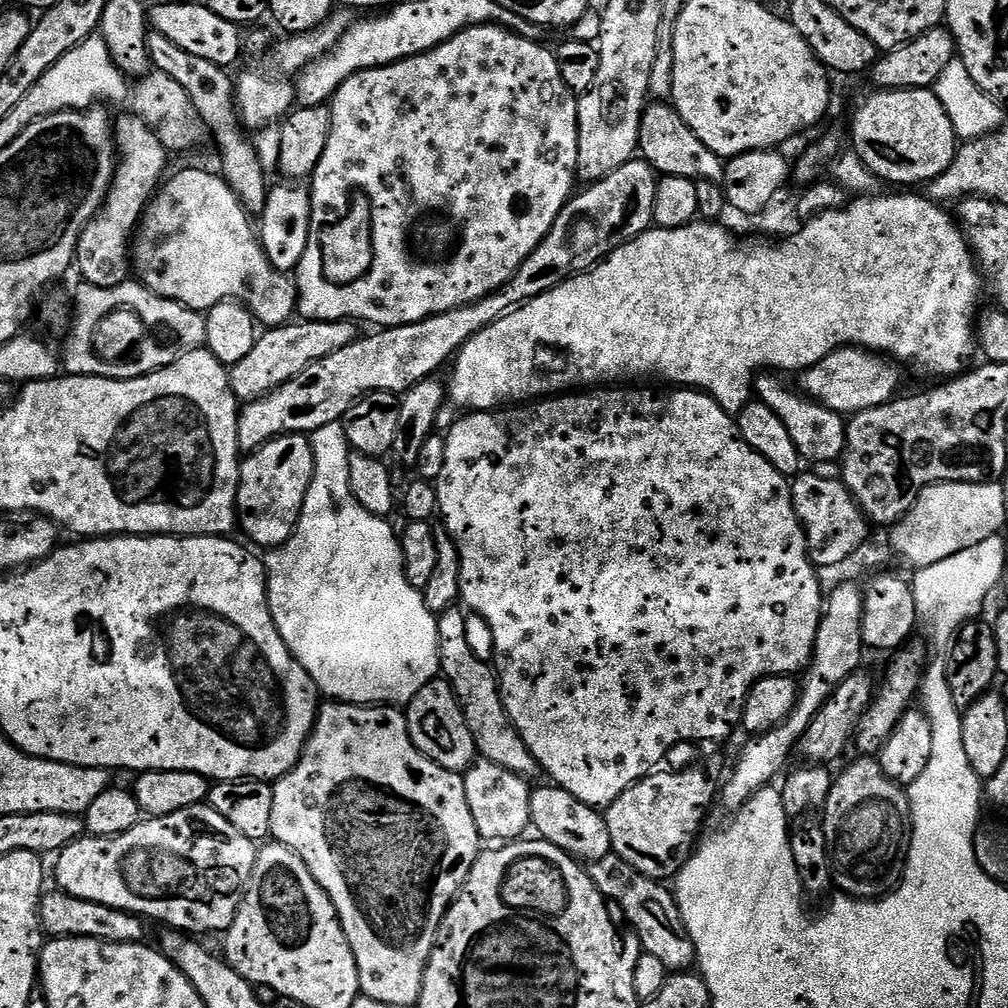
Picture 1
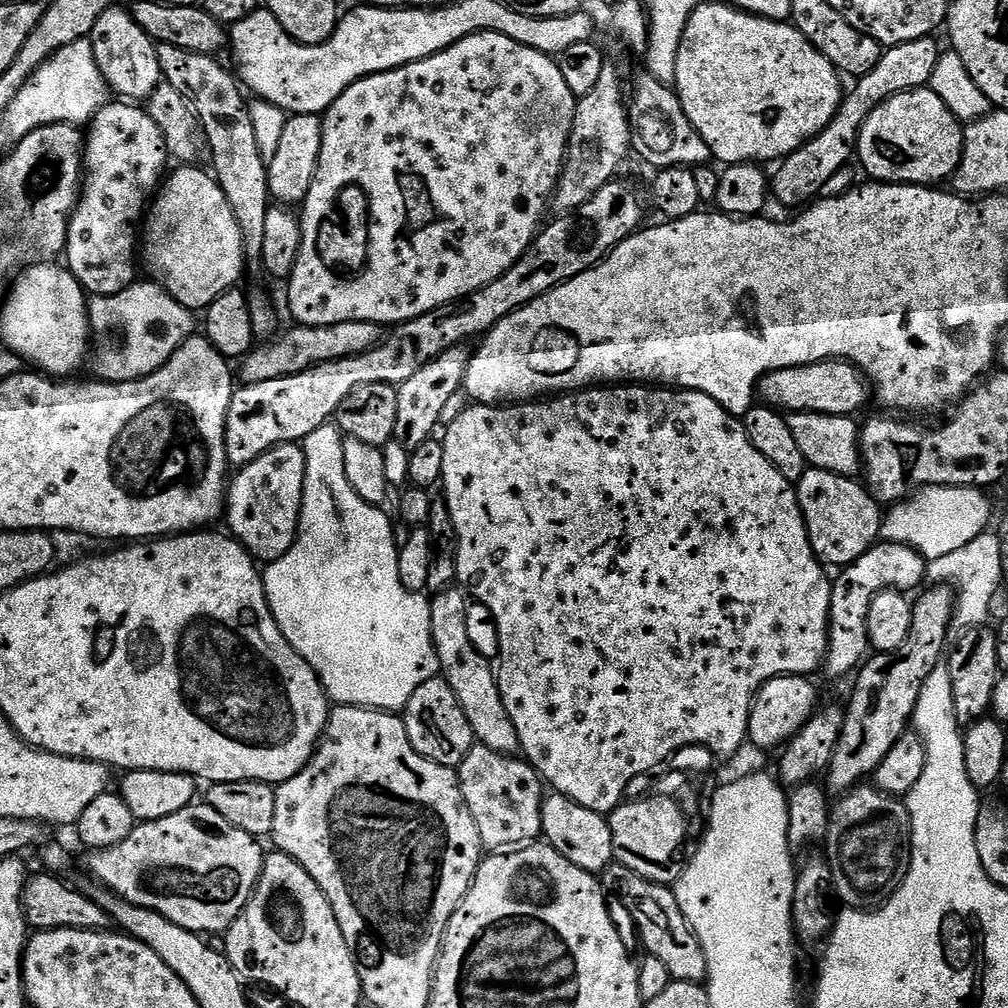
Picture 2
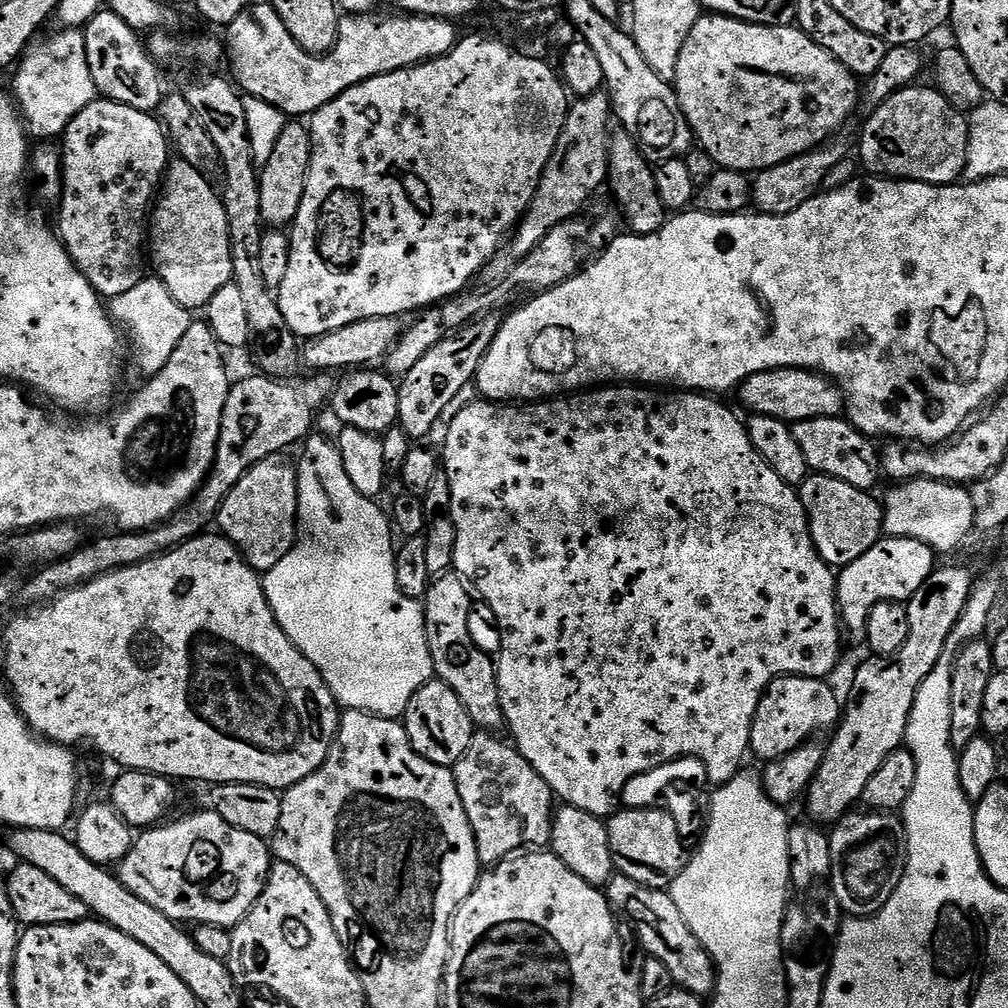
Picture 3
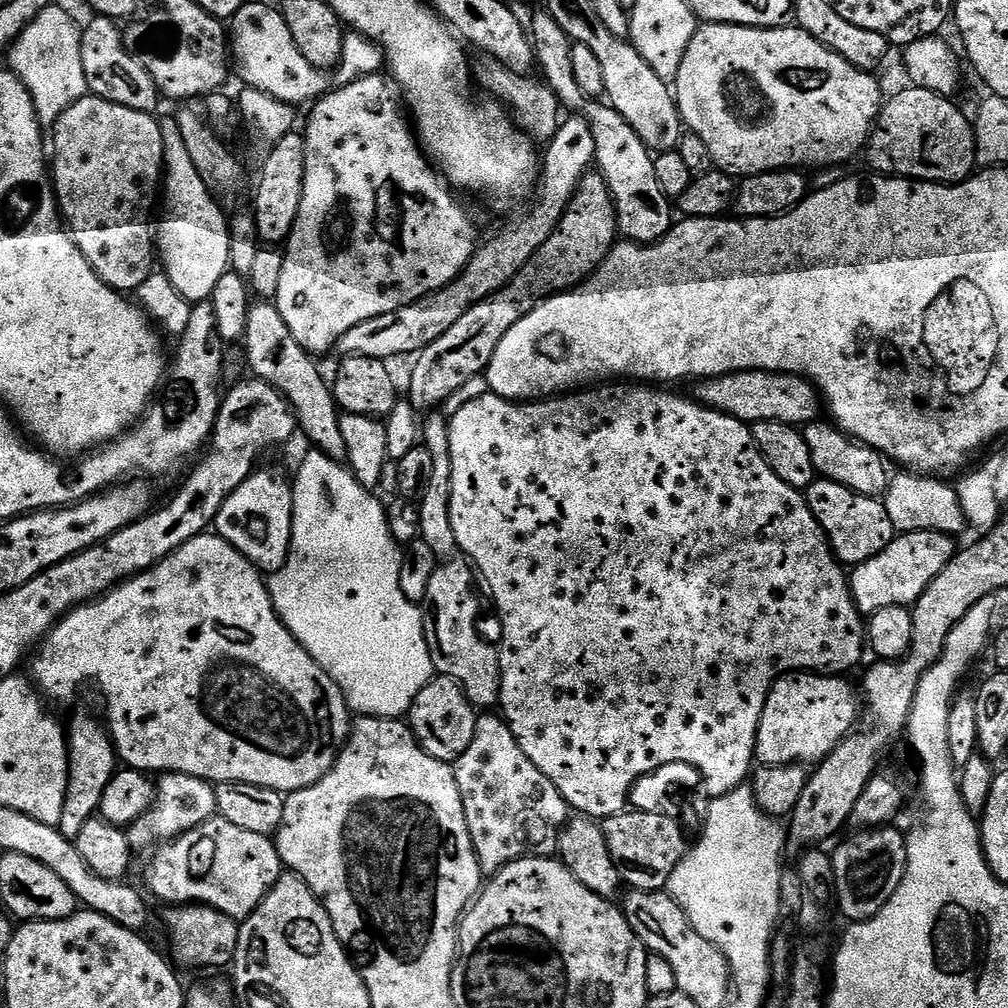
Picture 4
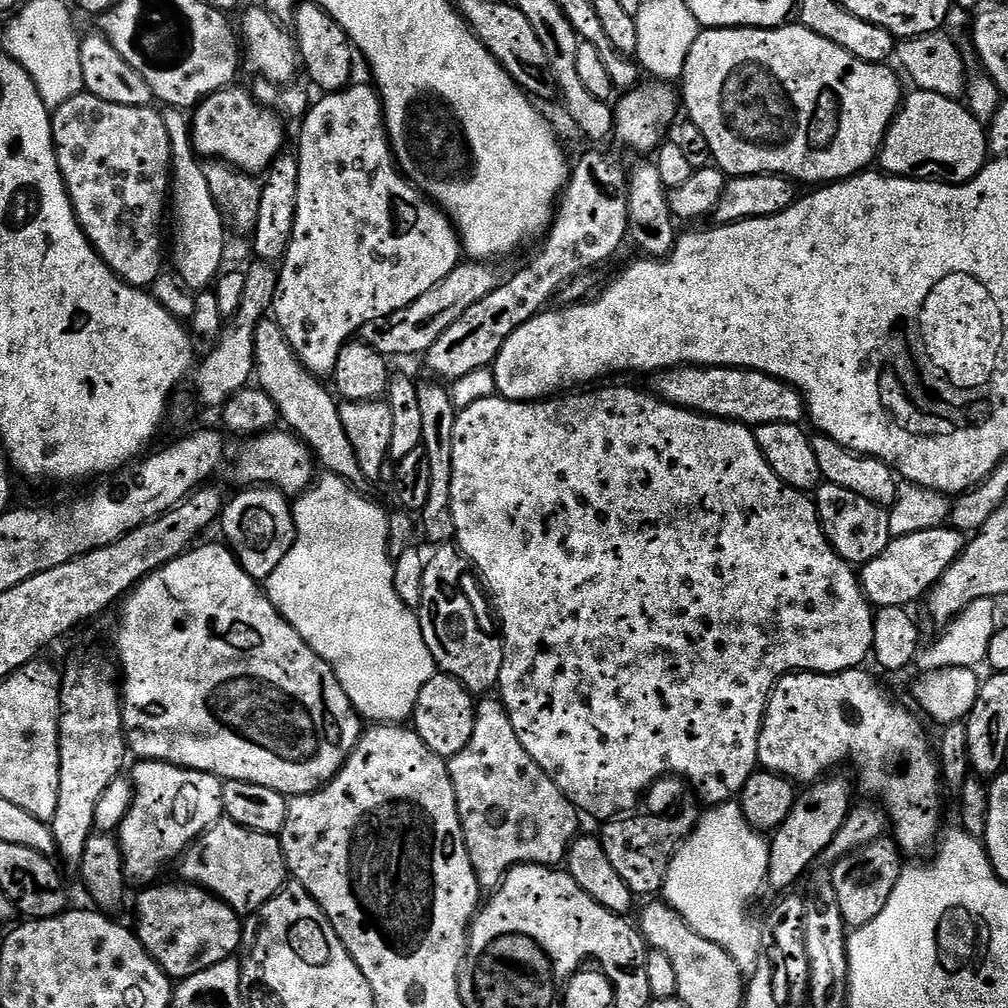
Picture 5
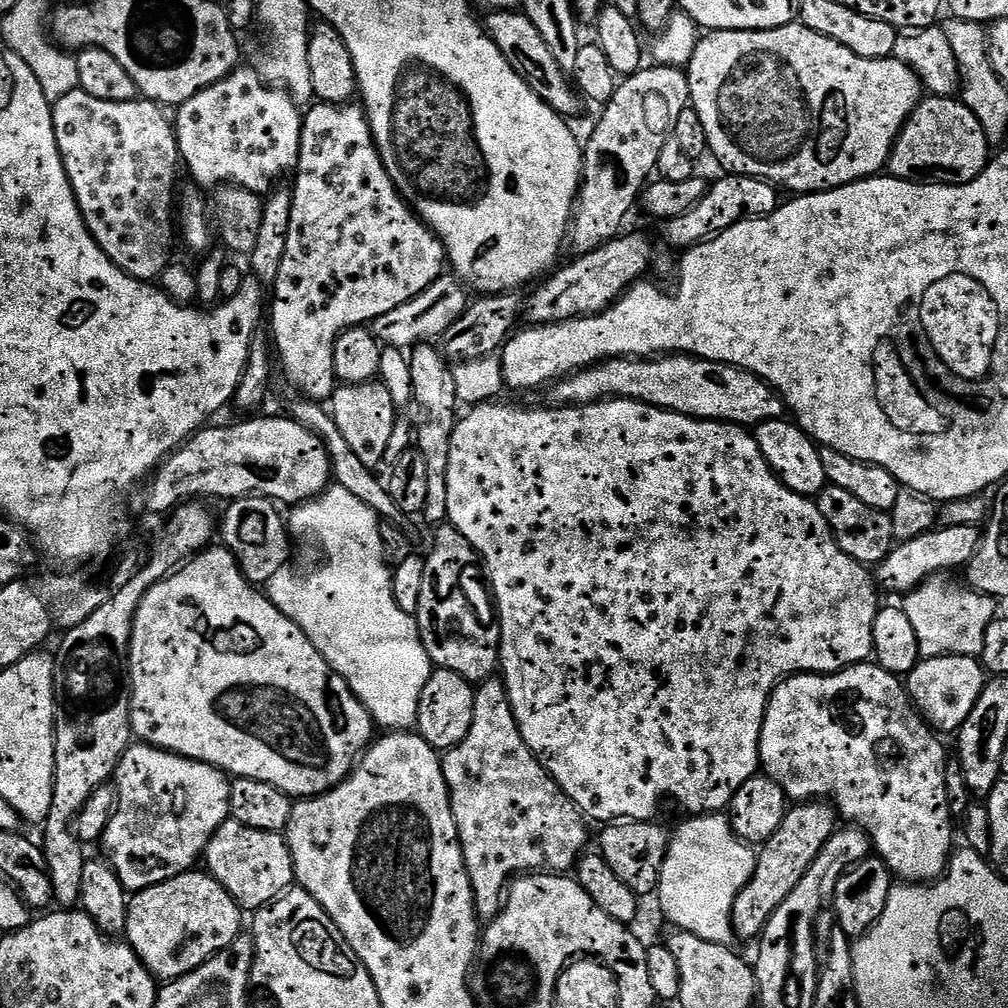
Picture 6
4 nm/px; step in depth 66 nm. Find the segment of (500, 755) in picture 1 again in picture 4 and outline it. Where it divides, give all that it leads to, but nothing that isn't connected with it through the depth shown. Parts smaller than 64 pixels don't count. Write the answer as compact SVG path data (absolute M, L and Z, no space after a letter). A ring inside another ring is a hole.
M456 559L441 563L430 578L423 609L426 642L432 655L433 669L453 680L464 691L473 708L492 710L500 703L500 649L495 643L487 644L480 637L480 628L476 625L480 604L472 585L474 572L463 559Z

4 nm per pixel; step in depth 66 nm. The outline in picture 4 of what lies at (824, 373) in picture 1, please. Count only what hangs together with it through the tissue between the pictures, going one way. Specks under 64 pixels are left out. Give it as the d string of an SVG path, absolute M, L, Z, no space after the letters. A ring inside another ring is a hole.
M731 372L729 376L713 376L695 385L695 403L716 412L724 412L745 424L761 424L773 420L779 424L803 426L811 424L822 412L822 397L810 380L791 376L788 372Z

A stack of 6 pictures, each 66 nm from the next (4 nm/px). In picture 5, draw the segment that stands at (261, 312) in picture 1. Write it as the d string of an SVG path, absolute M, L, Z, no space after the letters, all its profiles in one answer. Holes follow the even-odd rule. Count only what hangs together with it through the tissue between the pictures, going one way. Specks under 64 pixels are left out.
M165 107L162 112L166 130L170 134L172 151L172 179L170 181L170 204L176 207L176 220L180 223L180 268L178 275L193 290L204 290L217 279L224 260L224 219L220 217L214 198L210 198L210 186L206 182L204 164L192 147L190 116L185 109Z

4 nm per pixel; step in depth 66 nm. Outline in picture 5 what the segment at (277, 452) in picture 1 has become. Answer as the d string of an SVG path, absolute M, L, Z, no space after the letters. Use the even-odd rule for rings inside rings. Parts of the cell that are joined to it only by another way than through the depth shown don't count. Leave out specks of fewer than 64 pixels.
M267 486L259 490L240 490L236 497L225 503L222 513L222 525L227 547L236 553L236 559L258 582L267 581L274 570L278 570L278 562L286 558L296 540L296 523L292 517L292 504L289 497L275 488Z

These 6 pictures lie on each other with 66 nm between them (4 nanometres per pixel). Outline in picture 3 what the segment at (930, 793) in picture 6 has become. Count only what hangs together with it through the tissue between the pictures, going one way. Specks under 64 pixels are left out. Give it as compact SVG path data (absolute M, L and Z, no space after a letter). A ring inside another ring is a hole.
M779 676L777 680L764 692L764 696L758 702L758 710L752 719L750 730L750 742L748 743L751 755L757 756L760 762L777 760L786 754L790 754L795 748L809 743L815 732L824 732L835 729L841 721L842 700L836 697L834 689L828 685L829 681L815 676Z

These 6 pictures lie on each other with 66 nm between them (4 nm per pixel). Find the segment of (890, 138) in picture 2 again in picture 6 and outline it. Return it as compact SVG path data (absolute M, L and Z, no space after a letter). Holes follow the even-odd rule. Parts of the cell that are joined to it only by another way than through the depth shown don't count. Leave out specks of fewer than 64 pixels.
M929 95L921 99L920 105L912 111L910 118L900 131L900 137L892 148L886 168L891 175L898 180L914 180L917 182L931 182L933 184L968 184L988 164L990 159L990 147L975 117L965 104L959 99L946 96Z

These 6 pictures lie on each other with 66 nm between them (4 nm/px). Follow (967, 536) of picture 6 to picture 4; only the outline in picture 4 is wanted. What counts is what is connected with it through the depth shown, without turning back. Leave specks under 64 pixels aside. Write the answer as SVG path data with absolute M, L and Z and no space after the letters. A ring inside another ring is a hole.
M905 532L897 535L874 558L855 565L850 572L852 601L861 614L871 614L891 604L915 605L916 600L946 570L958 551L953 537L946 532Z

